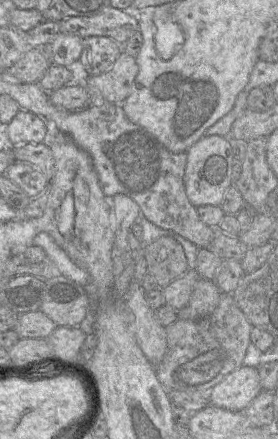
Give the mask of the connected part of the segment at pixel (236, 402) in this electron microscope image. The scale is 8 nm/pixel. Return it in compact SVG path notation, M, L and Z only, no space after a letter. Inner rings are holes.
M241 366L212 388L209 405L244 412L261 392L258 368Z

